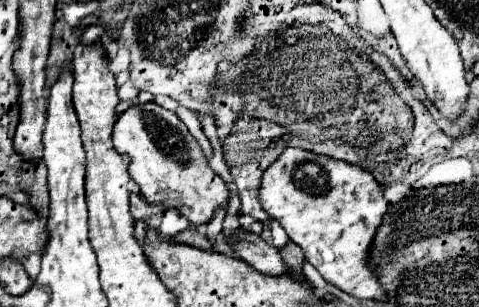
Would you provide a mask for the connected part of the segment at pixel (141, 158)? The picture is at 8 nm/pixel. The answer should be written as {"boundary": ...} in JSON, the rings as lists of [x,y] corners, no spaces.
{"boundary":[[[144,103],[142,109],[134,105],[118,115],[112,139],[114,149],[130,157],[128,173],[140,185],[140,193],[148,203],[176,207],[194,227],[208,223],[214,209],[226,203],[226,183],[212,171],[196,139],[176,113],[156,103]]]}

